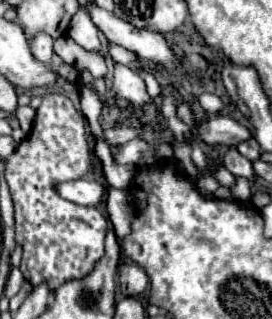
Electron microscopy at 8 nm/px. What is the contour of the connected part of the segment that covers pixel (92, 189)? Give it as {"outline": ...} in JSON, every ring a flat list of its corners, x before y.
{"outline":[[85,178,73,180,73,182,59,182,57,194,81,206,95,206,103,200,103,184,99,184,97,180,85,180]]}

